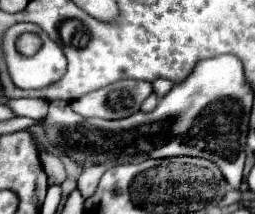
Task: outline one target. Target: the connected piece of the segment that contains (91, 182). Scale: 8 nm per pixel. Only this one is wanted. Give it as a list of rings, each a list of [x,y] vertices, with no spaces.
[[[94,166],[94,168],[88,168],[88,170],[84,170],[80,174],[80,178],[78,178],[78,190],[82,192],[84,198],[90,198],[94,194],[94,190],[98,186],[98,180],[104,174],[104,170],[106,170],[106,166]]]

